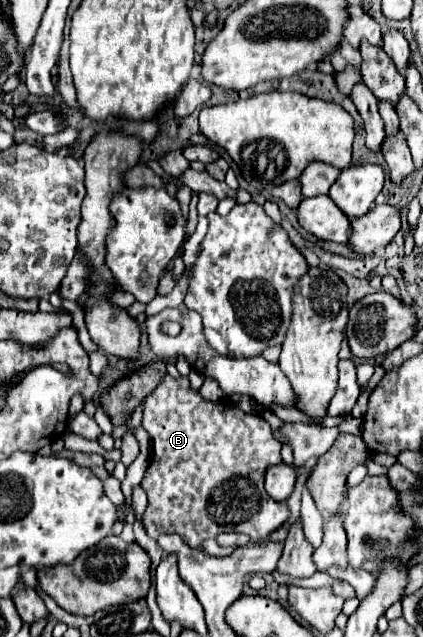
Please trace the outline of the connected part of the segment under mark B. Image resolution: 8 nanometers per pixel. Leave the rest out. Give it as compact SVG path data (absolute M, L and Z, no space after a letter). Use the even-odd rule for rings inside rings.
M166 377L144 401L142 427L152 439L154 455L146 469L140 487L148 495L148 507L142 513L144 527L152 539L162 533L178 533L186 545L202 547L206 539L216 539L220 533L246 533L252 541L266 539L290 515L288 505L274 501L264 489L264 473L268 467L278 465L282 445L272 437L270 425L260 415L250 415L234 403L206 401L198 391L190 389L188 377Z

